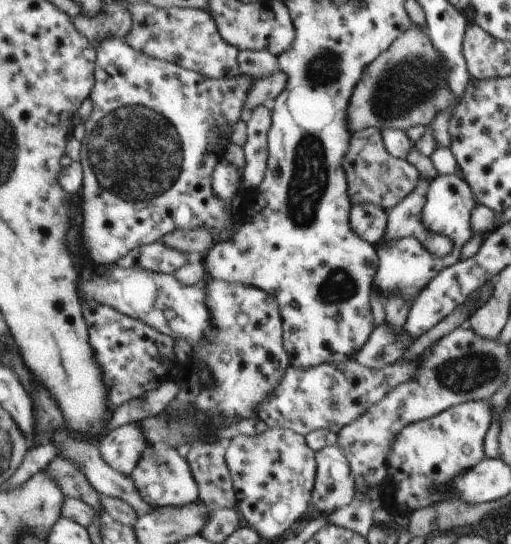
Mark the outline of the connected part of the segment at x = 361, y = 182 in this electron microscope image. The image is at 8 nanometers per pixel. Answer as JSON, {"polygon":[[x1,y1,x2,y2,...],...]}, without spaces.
{"polygon":[[363,129,352,136,349,152,345,157,344,169,348,174,348,191,352,206,374,204,387,212,404,201,422,181,420,170,407,159,394,157,385,146,381,129]]}

